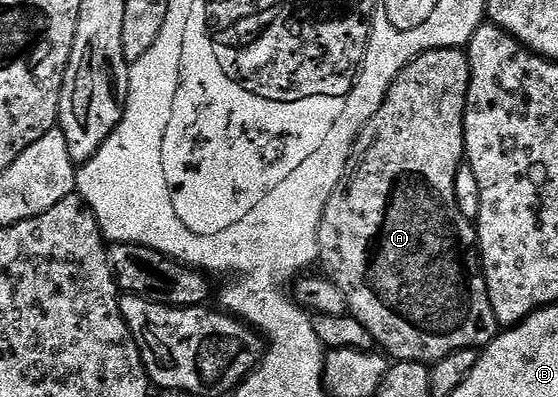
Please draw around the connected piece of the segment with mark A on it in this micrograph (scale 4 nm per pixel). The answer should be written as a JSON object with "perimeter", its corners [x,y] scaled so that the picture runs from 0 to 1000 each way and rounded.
{"perimeter":[[[828,121],[778,123],[767,134],[756,134],[747,151],[733,159],[711,189],[703,209],[699,229],[690,239],[683,270],[668,290],[668,300],[658,305],[658,315],[636,355],[629,375],[629,395],[615,433],[611,461],[590,491],[590,511],[582,511],[582,531],[575,542],[572,564],[572,657],[581,668],[593,705],[618,733],[622,776],[627,796],[661,831],[672,849],[674,872],[688,892],[699,894],[708,909],[756,909],[778,914],[797,904],[797,894],[812,894],[812,884],[828,879],[871,879],[884,854],[894,846],[898,821],[891,793],[884,793],[884,763],[876,763],[876,733],[873,705],[866,700],[866,660],[858,645],[855,615],[853,569],[833,542],[826,542],[826,521],[819,521],[819,481],[815,479],[815,443],[819,431],[833,411],[833,310],[830,282],[837,267],[837,232],[844,207],[844,171],[835,131]]]}

